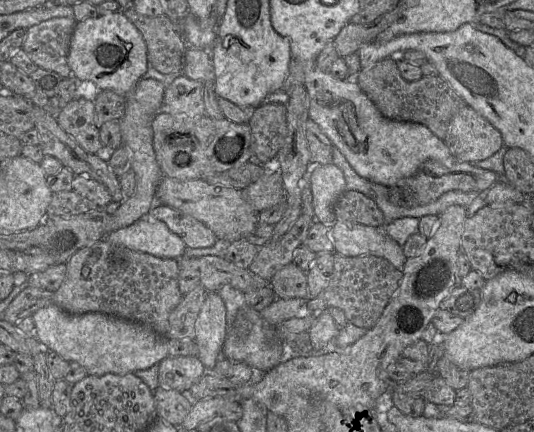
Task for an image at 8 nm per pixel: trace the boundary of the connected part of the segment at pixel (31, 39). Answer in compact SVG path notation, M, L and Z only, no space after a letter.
M58 17L34 25L26 30L21 49L39 68L53 71L64 78L73 76L68 65L68 54L76 23L74 18Z

